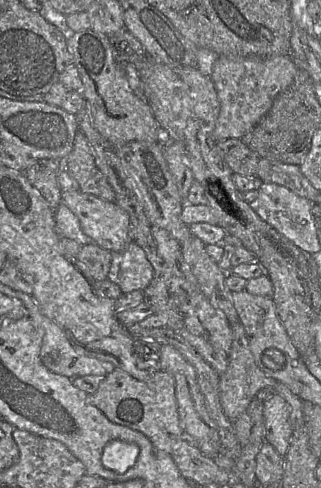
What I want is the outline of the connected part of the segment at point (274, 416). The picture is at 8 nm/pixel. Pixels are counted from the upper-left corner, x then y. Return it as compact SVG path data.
M279 394L263 402L265 441L270 443L279 455L285 458L293 429L290 423L290 406Z

